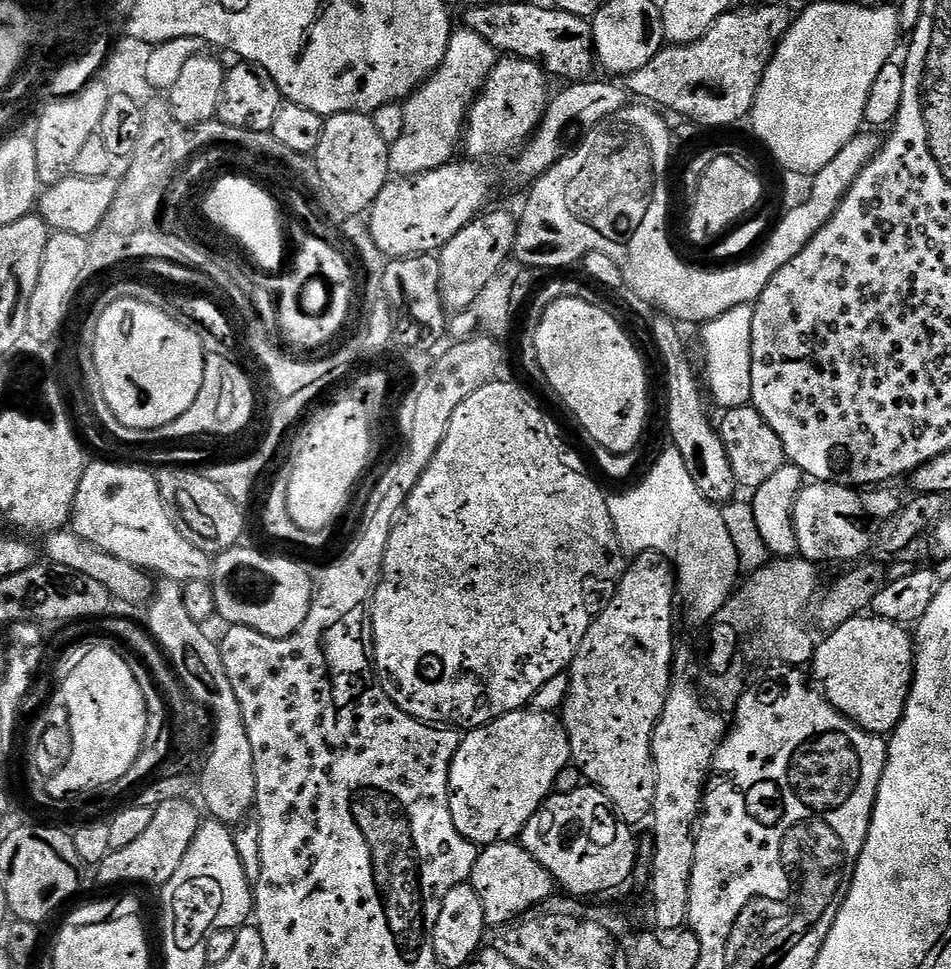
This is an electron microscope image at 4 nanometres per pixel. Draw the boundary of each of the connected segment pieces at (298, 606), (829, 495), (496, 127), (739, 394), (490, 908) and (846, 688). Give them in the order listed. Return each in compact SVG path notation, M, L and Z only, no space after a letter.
M244 547L228 548L215 557L210 577L216 603L215 615L221 616L225 620L225 625L241 624L243 628L258 630L258 634L275 640L281 640L300 631L312 609L314 580L308 577L308 572L302 565L295 564L284 556L267 556L256 548Z
M808 482L801 487L800 492L796 496L795 502L792 504L792 521L794 522L794 530L796 531L796 546L799 555L805 560L813 562L821 562L820 560L856 560L852 562L860 562L864 555L871 550L881 539L882 533L888 528L893 519L898 515L902 507L902 500L899 500L892 492L884 492L888 490L861 490L859 488L847 488L841 484L825 484L823 482Z
M497 59L494 70L489 74L487 82L480 89L479 96L476 97L472 109L468 112L462 137L463 151L468 151L472 155L469 157L473 161L484 162L487 156L504 156L507 152L514 151L513 153L515 153L517 150L523 149L524 145L532 139L532 133L540 127L544 112L548 109L550 91L548 92L547 82L549 83L544 69L535 60Z
M743 304L742 306L734 306L730 310L726 310L726 314L722 314L718 318L709 320L707 324L699 329L700 344L704 347L704 374L702 370L702 380L706 385L707 391L712 391L712 396L721 404L721 409L727 410L729 408L746 408L752 402L752 327L754 326L754 307L750 304Z
M518 842L487 845L476 857L470 883L482 902L484 922L488 926L511 924L543 905L554 892L552 875Z
M861 614L842 622L827 634L829 636L824 641L821 639L817 643L816 653L812 655L811 679L824 683L824 697L859 728L877 734L892 733L906 710L906 702L912 689L912 673L916 670L913 633L903 624L895 624L875 614Z

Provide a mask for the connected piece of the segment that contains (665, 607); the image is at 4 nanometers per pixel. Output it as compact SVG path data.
M642 552L635 557L637 560L627 565L624 570L624 577L616 585L616 592L599 609L598 615L593 619L586 638L578 646L576 656L572 659L568 677L568 696L564 700L562 719L564 728L568 731L568 741L572 751L571 763L580 767L580 772L585 776L587 783L593 788L599 788L612 805L617 816L623 823L629 826L636 826L639 820L647 821L652 815L652 803L654 802L654 790L656 789L656 768L652 764L652 735L656 729L658 718L666 706L668 687L672 684L672 662L674 659L674 643L672 644L672 603L675 605L678 600L678 585L676 574L665 556L658 552Z

